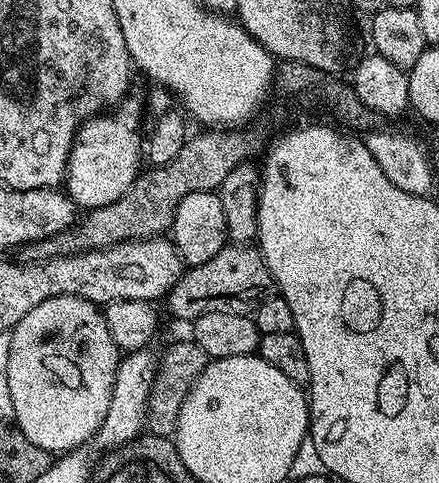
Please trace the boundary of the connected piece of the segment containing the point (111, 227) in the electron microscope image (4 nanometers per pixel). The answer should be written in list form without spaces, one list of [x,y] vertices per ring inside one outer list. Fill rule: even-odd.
[[[205,128],[202,134],[186,137],[179,156],[171,164],[146,169],[111,204],[82,213],[68,230],[53,234],[38,242],[30,242],[23,253],[29,262],[43,262],[49,258],[67,254],[83,254],[89,250],[103,250],[133,239],[155,238],[164,235],[175,220],[175,208],[179,200],[191,192],[216,192],[227,180],[227,172],[241,162],[250,161],[253,150],[253,134],[249,128]]]

